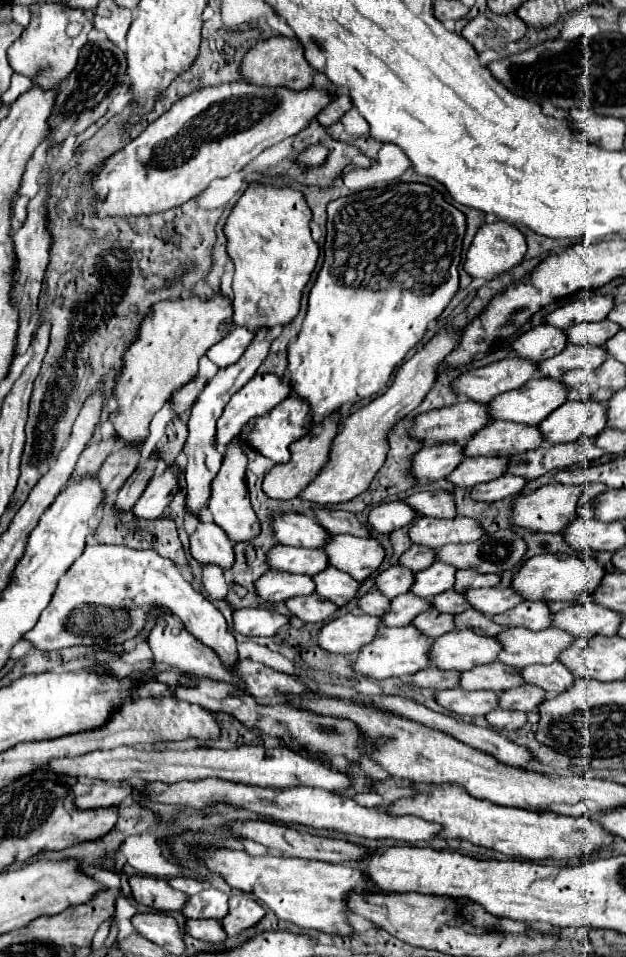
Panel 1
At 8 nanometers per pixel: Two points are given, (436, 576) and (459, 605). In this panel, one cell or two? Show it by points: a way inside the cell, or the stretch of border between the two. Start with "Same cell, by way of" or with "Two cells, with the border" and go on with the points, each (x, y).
Two cells, with the border (430, 600), (433, 597), (436, 597), (439, 593), (444, 593), (445, 591), (452, 589)

